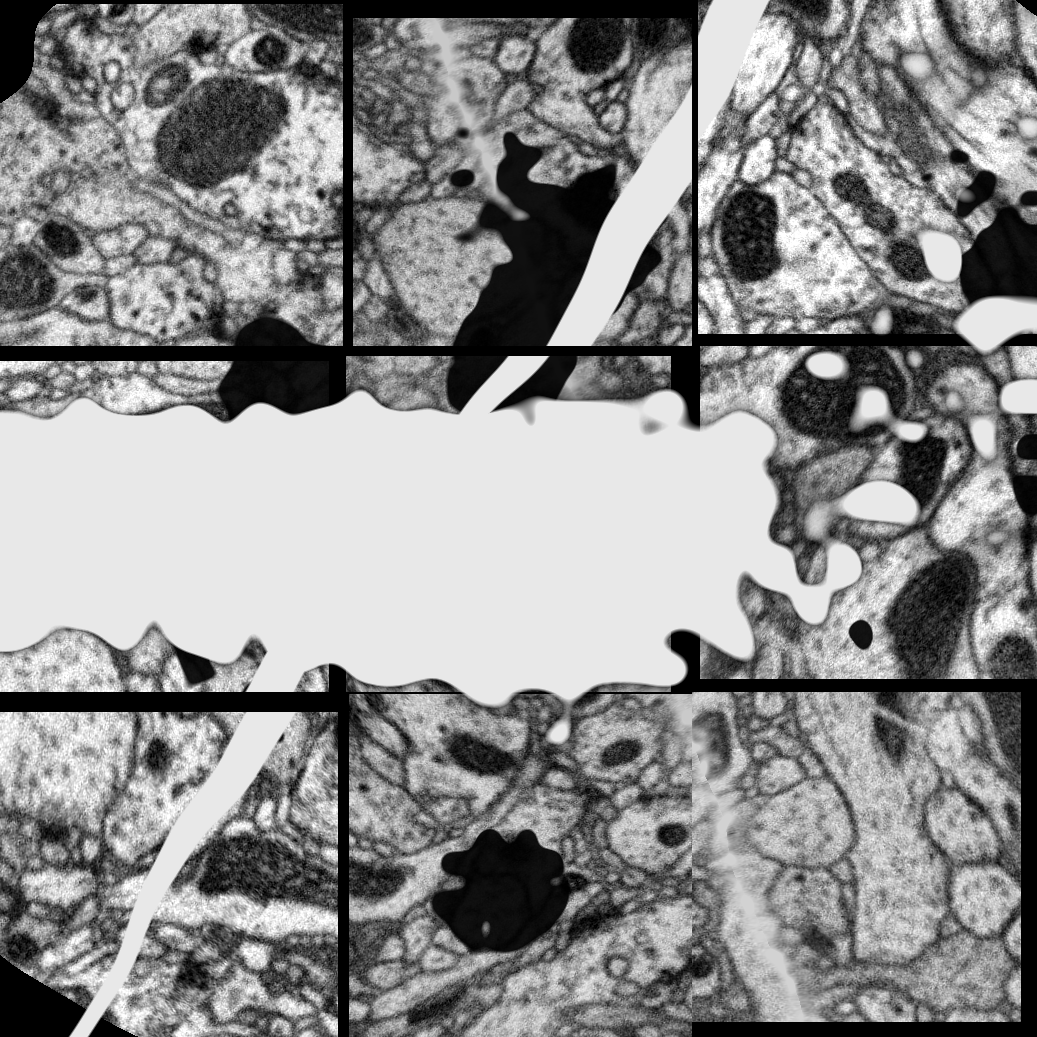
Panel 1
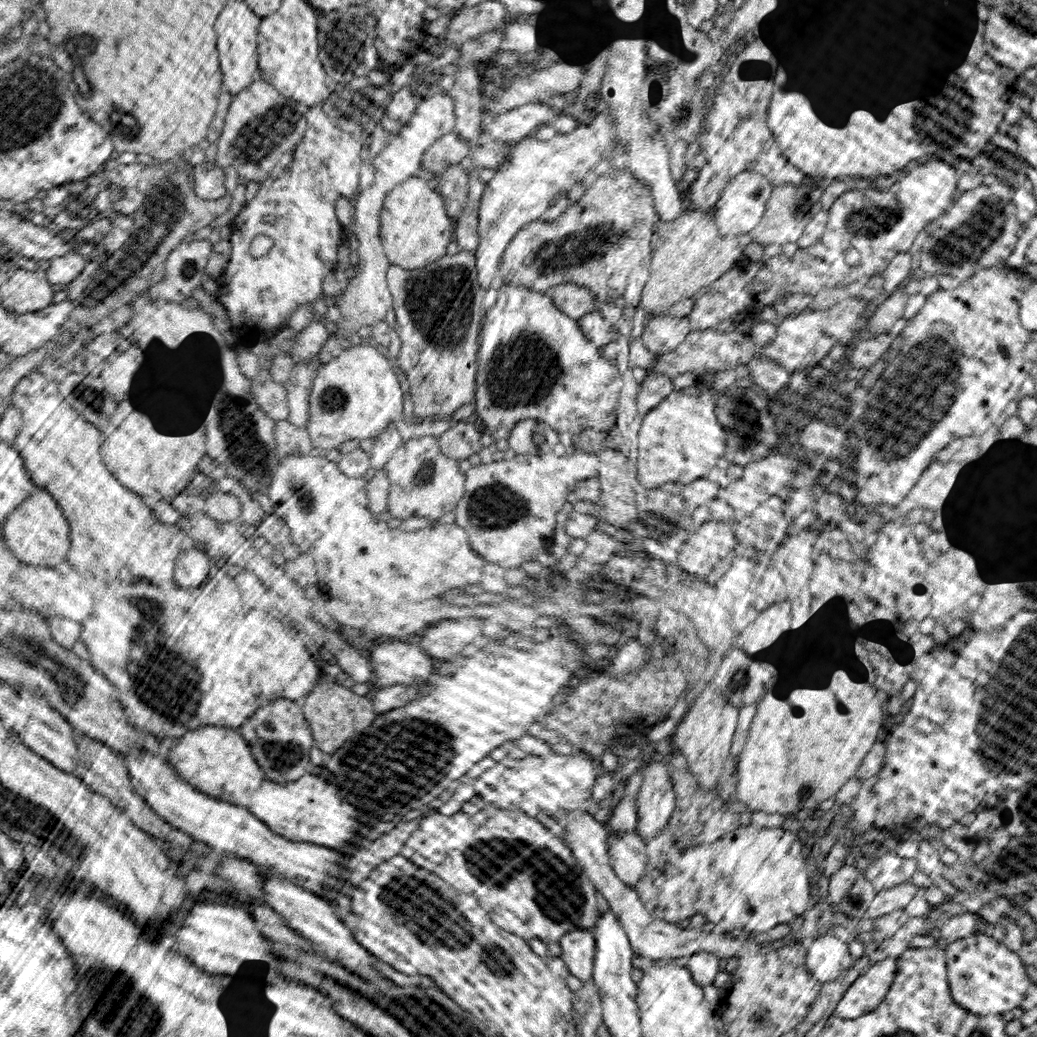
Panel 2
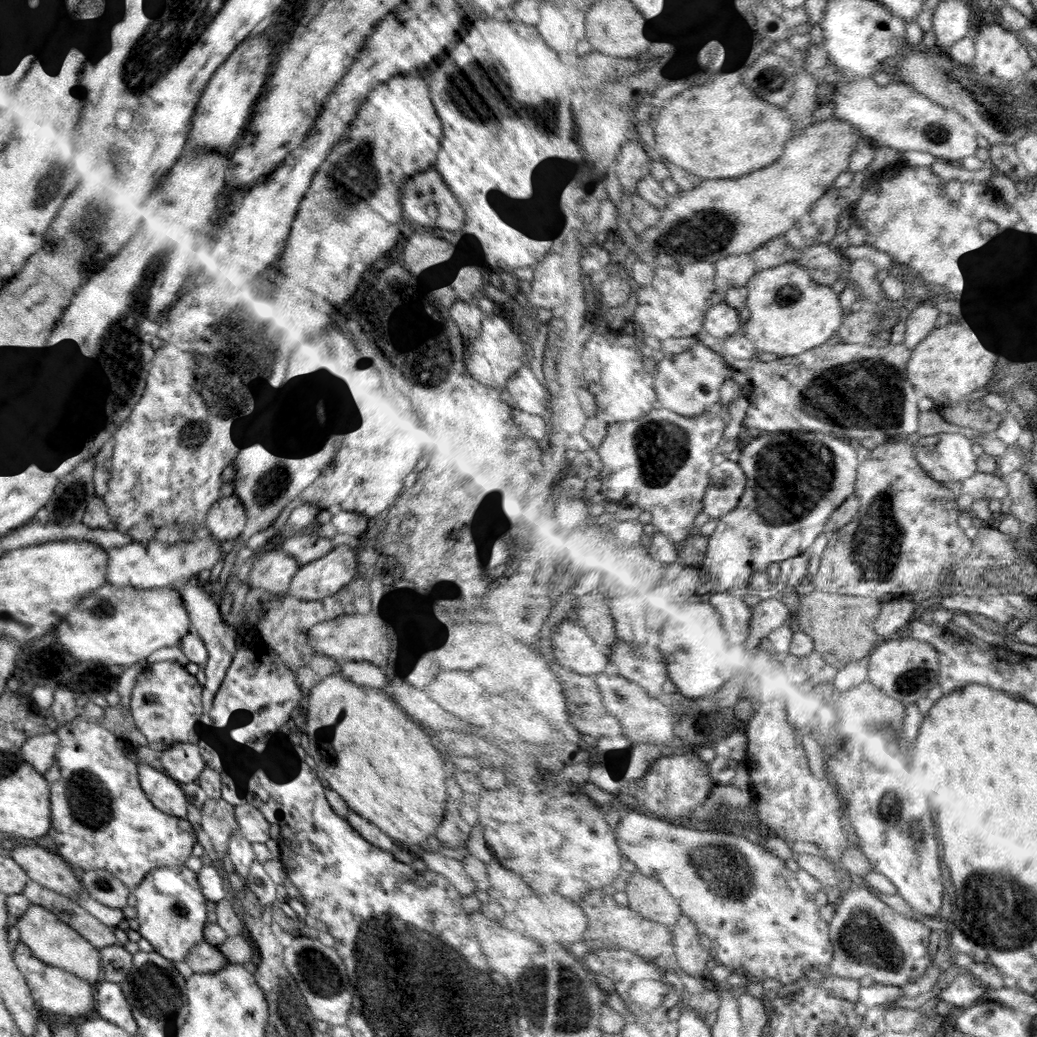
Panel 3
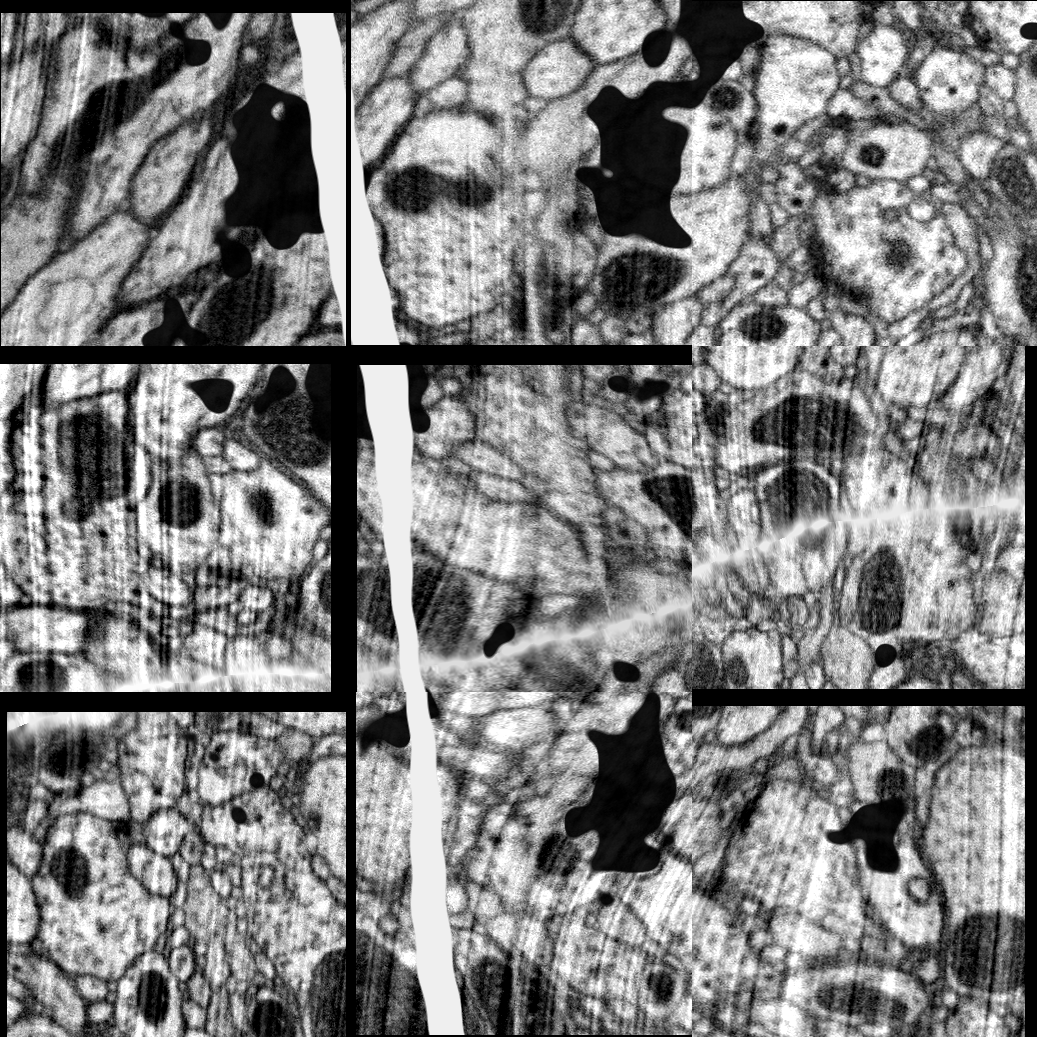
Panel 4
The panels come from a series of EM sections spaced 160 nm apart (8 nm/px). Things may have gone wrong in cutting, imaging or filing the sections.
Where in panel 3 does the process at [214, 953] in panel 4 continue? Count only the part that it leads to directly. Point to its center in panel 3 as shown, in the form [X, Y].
[241, 852]

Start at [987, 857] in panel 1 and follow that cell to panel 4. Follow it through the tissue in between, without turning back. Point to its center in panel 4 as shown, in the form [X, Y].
[556, 73]

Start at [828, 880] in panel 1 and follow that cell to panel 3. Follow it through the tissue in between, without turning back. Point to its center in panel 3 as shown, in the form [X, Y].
[804, 104]

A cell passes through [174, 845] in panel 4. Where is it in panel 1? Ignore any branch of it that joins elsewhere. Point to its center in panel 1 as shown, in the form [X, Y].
[515, 53]

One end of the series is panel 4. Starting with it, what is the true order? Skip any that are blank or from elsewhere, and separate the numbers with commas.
4, 3, 2, 1

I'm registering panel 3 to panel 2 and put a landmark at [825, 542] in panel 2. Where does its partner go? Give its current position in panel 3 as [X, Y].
[577, 775]

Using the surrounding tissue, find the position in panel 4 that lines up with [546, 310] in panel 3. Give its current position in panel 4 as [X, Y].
[519, 377]

